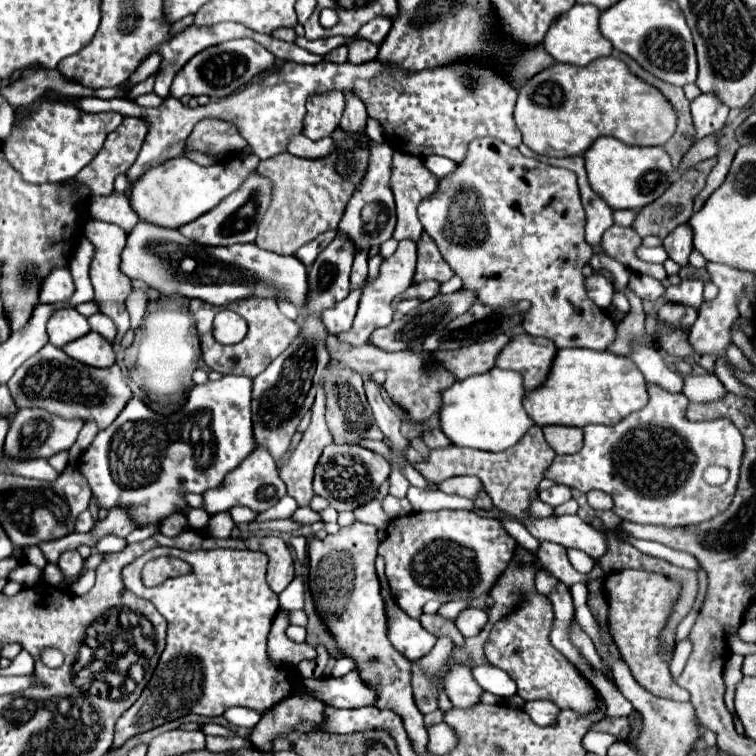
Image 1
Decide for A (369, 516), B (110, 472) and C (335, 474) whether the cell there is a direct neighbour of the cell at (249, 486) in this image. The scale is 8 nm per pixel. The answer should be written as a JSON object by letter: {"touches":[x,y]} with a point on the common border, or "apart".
{"A":"apart","B":{"touches":[230,471]},"C":"apart"}

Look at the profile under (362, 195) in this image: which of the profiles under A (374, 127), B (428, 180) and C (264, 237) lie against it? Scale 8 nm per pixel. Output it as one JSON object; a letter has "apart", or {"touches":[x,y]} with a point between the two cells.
{"A":{"touches":[378,143]},"B":{"touches":[393,194]},"C":{"touches":[355,187]}}

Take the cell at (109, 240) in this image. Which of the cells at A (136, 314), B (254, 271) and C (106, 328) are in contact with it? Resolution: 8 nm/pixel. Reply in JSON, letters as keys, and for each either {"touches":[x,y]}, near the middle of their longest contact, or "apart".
{"A":{"touches":[125,304]},"B":{"touches":[120,259]},"C":{"touches":[112,322]}}

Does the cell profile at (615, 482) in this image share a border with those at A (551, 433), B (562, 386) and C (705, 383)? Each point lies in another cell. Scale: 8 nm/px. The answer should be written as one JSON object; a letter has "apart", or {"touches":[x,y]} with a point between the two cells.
{"A":{"touches":[582,440]},"B":{"touches":[626,415]},"C":{"touches":[686,397]}}

